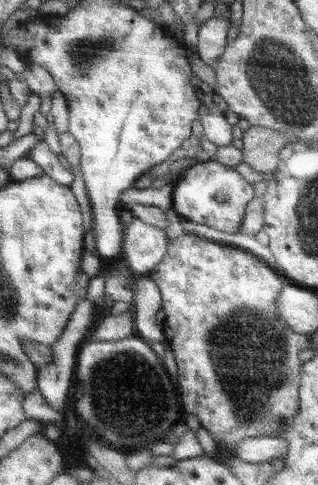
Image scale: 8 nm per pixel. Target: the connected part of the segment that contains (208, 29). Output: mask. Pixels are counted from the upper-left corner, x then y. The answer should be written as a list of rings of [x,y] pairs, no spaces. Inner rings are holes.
[[[212,16],[198,29],[198,55],[206,65],[214,66],[228,43],[230,19]]]

